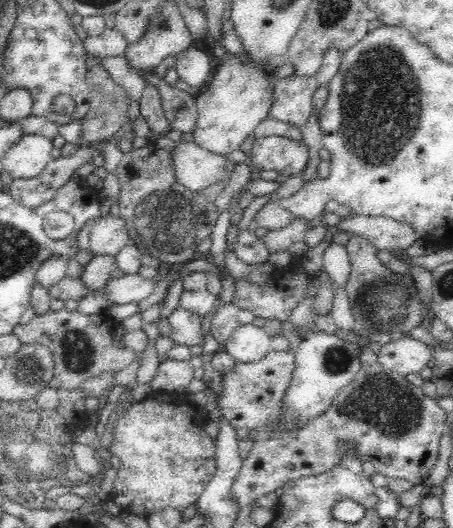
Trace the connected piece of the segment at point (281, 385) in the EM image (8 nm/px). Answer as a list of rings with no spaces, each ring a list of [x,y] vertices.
[[[294,349],[285,351],[270,350],[262,359],[252,363],[236,362],[234,371],[222,374],[223,391],[218,397],[222,416],[232,424],[232,428],[246,427],[252,430],[261,427],[279,415],[281,399],[290,385],[295,369]]]

